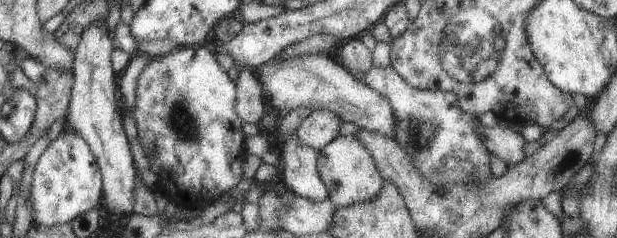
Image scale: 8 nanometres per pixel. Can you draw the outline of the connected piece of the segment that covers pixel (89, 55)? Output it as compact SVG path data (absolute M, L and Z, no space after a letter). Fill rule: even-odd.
M94 21L80 34L72 63L72 89L65 115L65 127L74 129L95 154L96 163L102 172L104 208L114 215L124 216L133 211L134 167L130 169L128 139L122 129L120 114L116 109L116 85L110 67L110 39L104 29L105 21Z

